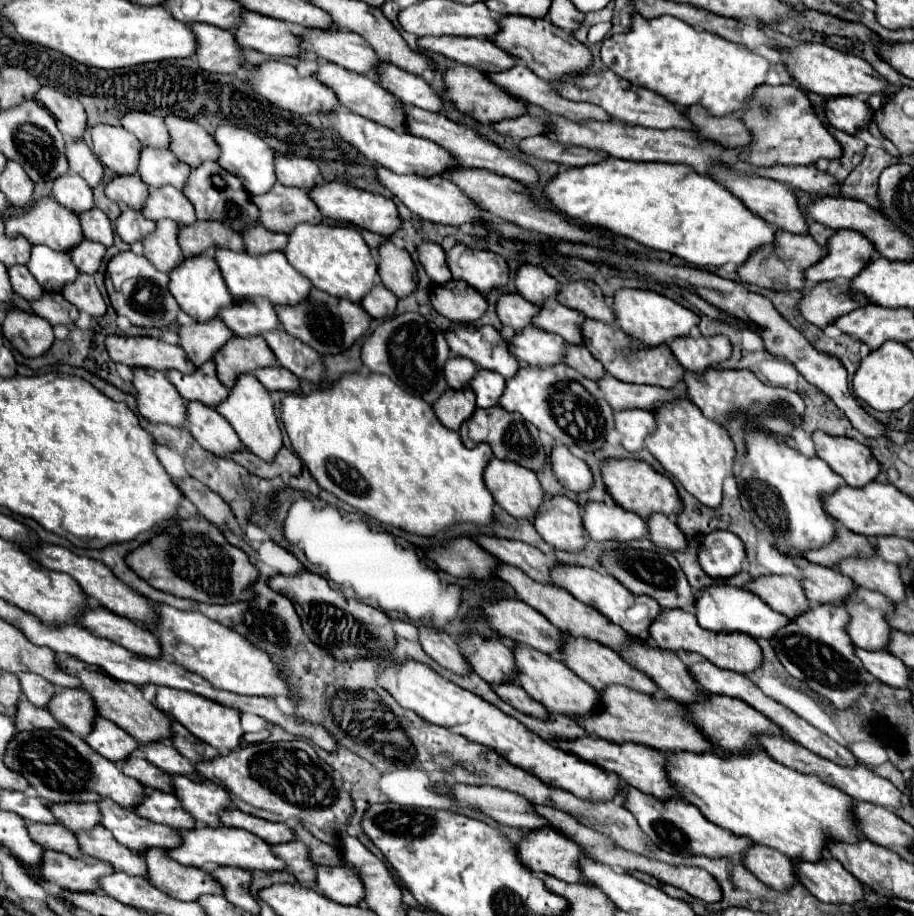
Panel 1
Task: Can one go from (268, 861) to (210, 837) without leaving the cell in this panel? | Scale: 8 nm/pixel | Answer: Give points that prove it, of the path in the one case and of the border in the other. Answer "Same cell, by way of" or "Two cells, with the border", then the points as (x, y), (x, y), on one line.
Same cell, by way of (236, 851)

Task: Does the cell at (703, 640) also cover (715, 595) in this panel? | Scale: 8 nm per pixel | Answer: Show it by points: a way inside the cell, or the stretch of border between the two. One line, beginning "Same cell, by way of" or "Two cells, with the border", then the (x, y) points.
Two cells, with the border (694, 611), (697, 623), (702, 628), (707, 628), (709, 631), (714, 632), (743, 632), (745, 635), (757, 639)

